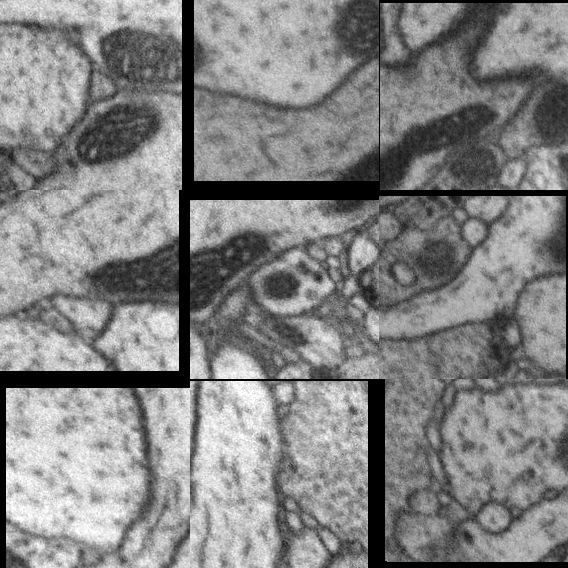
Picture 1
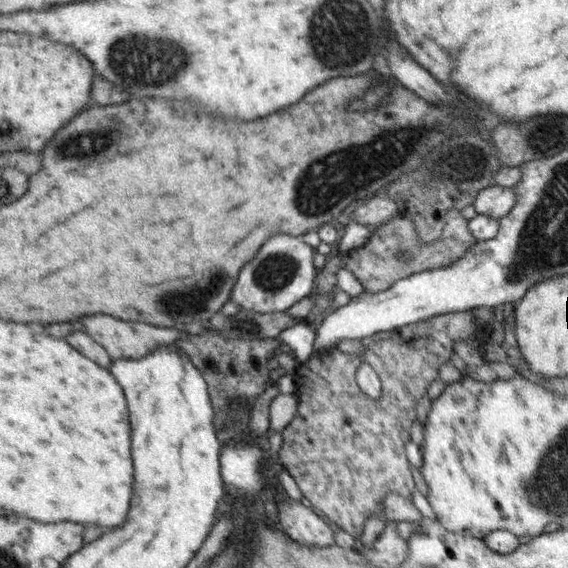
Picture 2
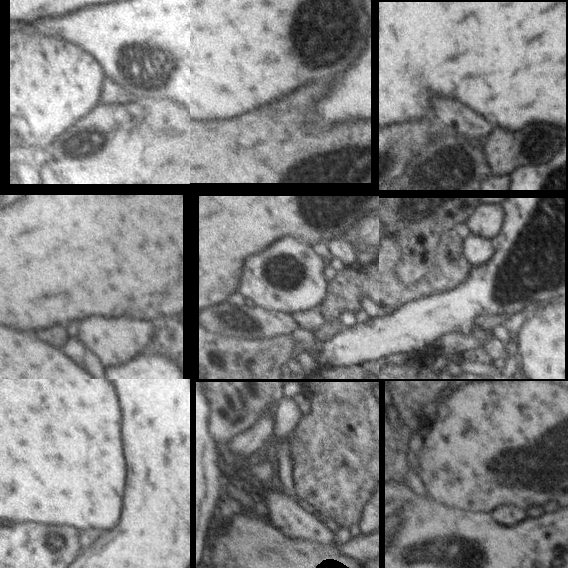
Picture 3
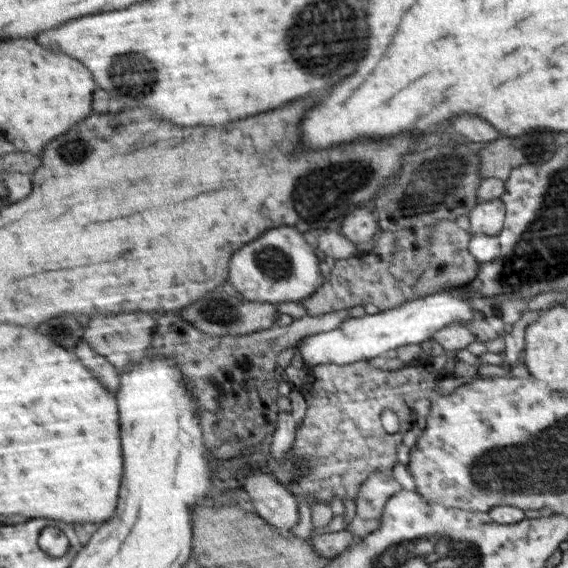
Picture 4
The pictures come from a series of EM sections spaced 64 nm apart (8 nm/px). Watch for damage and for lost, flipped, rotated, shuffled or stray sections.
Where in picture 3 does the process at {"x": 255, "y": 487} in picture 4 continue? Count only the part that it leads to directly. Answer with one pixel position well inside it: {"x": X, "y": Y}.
{"x": 285, "y": 512}

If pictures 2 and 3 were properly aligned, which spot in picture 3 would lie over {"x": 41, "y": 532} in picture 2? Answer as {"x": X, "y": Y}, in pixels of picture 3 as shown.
{"x": 36, "y": 541}

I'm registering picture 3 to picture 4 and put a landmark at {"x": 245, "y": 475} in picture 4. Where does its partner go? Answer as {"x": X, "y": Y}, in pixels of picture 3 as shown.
{"x": 251, "y": 478}

